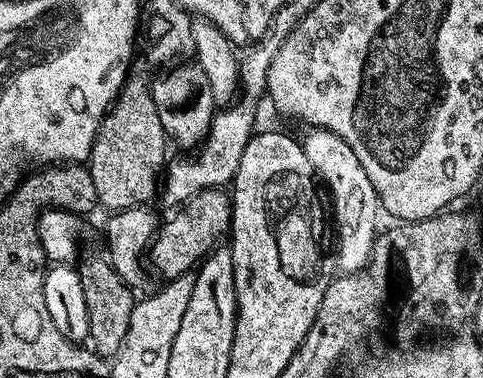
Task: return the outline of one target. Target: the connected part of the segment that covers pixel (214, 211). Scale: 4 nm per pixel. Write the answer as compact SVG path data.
M222 188L203 189L197 195L188 198L178 209L180 209L171 219L165 220L158 226L154 235L161 243L161 259L163 259L163 269L158 274L165 279L174 279L176 277L188 274L194 264L194 267L208 254L208 251L215 241L228 234L231 226L231 199L230 194Z

